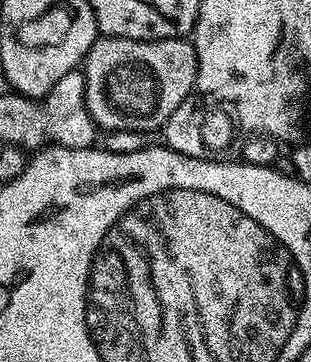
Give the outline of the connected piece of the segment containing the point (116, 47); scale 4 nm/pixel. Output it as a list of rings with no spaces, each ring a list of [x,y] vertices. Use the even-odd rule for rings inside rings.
[[[103,36],[95,41],[95,45],[89,50],[85,63],[82,65],[81,71],[85,78],[85,94],[87,95],[87,109],[89,114],[95,119],[96,125],[100,129],[103,128],[107,132],[151,132],[162,129],[167,123],[167,119],[173,114],[173,110],[177,110],[177,106],[181,106],[181,102],[185,102],[185,98],[195,88],[195,79],[197,78],[197,70],[199,69],[199,59],[195,53],[194,43],[190,39],[180,38],[177,40],[126,40],[120,36]]]

